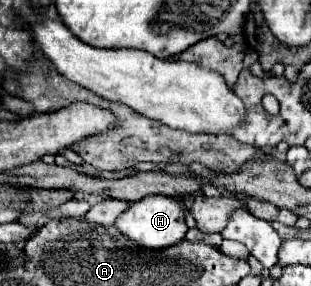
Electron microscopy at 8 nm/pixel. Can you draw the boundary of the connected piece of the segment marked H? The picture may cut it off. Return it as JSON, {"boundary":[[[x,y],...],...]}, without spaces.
{"boundary":[[[146,196],[142,200],[130,204],[130,208],[124,210],[122,216],[118,216],[114,226],[116,226],[116,230],[120,230],[120,234],[124,234],[132,242],[136,242],[138,246],[148,248],[148,250],[162,250],[170,244],[176,244],[176,242],[184,240],[184,234],[188,230],[186,222],[184,222],[184,214],[178,208],[178,202],[170,200],[168,196]]]}

